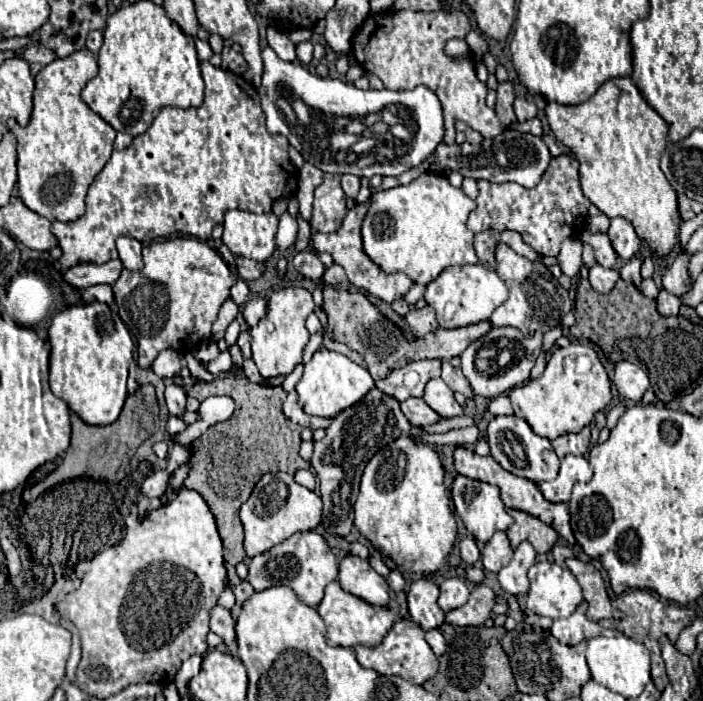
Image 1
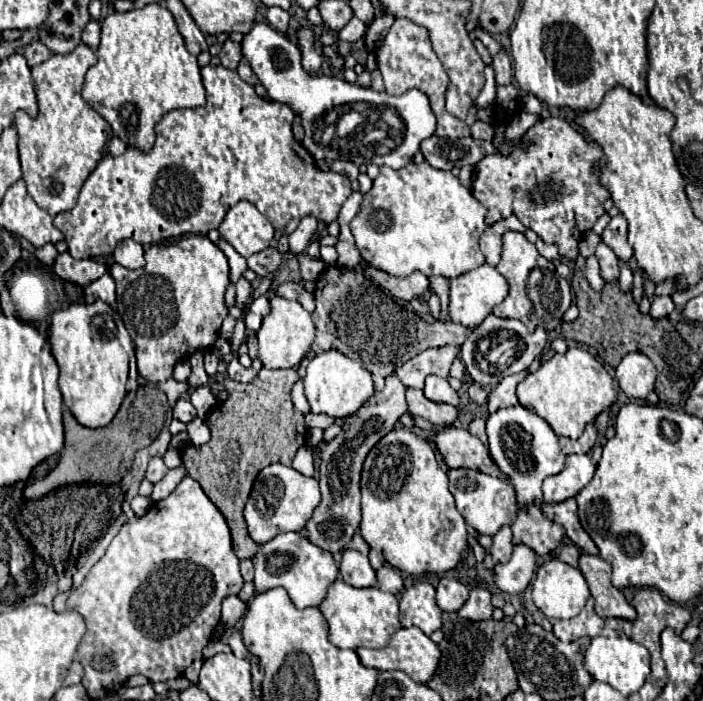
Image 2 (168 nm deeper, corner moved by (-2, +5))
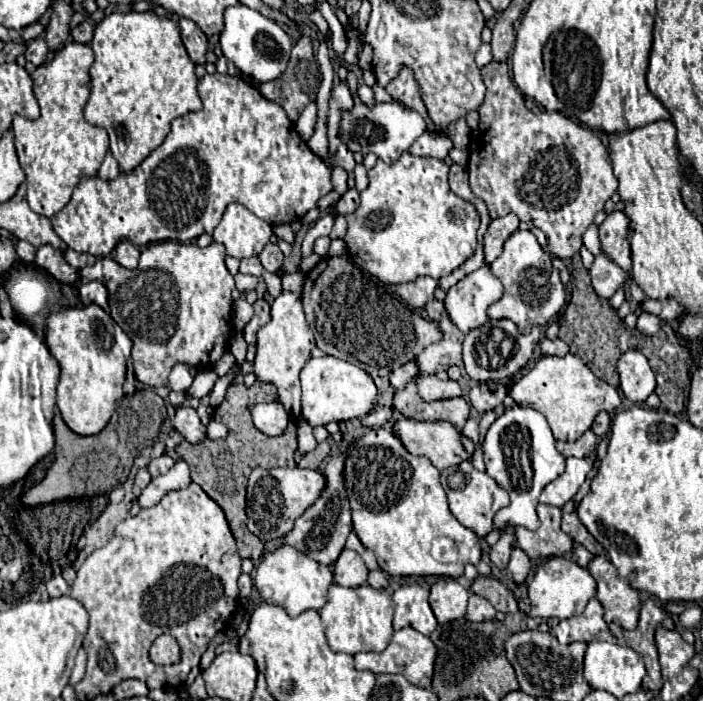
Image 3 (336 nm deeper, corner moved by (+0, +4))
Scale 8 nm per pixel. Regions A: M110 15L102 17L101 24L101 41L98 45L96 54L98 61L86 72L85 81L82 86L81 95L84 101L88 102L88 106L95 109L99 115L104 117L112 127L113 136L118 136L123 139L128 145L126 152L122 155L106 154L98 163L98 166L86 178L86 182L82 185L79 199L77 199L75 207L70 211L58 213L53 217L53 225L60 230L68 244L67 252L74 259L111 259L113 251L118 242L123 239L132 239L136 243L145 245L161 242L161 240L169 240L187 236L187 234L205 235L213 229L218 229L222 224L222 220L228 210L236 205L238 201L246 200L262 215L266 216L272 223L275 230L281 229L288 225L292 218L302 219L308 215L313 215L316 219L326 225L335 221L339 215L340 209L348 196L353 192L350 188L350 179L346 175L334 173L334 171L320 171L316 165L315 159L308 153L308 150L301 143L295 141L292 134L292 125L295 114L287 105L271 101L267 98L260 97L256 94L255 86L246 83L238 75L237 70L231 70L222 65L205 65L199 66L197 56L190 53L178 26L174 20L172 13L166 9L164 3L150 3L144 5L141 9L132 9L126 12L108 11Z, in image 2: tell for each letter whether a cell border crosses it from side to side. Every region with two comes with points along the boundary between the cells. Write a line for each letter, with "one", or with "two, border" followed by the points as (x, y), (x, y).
A: two, border (201, 66), (205, 103), (169, 110), (153, 127), (154, 140), (148, 150), (128, 146)

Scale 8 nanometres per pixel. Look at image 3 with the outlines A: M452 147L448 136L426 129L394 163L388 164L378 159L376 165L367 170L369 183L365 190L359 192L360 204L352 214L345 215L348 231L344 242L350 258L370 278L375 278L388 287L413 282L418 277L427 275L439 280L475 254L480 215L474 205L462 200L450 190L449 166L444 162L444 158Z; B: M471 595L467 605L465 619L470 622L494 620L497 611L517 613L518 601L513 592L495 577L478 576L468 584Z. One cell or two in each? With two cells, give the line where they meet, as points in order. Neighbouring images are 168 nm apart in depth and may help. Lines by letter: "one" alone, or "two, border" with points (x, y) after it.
A: two, border (407, 151), (413, 155), (431, 156), (443, 161)
B: two, border (471, 593), (481, 595), (497, 610)

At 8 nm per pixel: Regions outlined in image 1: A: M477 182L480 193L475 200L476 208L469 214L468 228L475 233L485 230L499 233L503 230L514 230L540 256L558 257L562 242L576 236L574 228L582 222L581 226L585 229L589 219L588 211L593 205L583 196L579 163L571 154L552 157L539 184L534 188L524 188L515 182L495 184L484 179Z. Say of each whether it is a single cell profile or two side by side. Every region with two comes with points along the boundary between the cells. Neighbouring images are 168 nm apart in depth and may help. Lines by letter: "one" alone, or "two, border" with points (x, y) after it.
A: one

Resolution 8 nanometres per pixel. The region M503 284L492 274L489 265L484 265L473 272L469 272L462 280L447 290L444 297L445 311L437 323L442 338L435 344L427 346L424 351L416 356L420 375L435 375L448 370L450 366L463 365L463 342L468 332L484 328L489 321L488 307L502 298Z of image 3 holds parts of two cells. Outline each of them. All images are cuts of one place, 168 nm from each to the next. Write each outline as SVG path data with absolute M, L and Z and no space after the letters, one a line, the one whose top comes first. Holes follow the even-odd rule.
M484 265L473 272L469 272L467 276L464 276L462 280L447 290L444 297L445 312L460 332L466 335L478 327L486 327L489 321L488 307L502 298L503 290L502 282L492 274L489 265Z
M445 311L437 323L442 338L427 346L416 356L420 375L435 375L448 370L450 366L463 365L463 342L465 334L454 325Z

